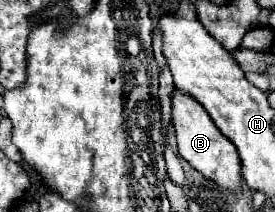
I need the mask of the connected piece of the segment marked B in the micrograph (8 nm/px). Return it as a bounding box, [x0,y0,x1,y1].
[171,88,241,192]

